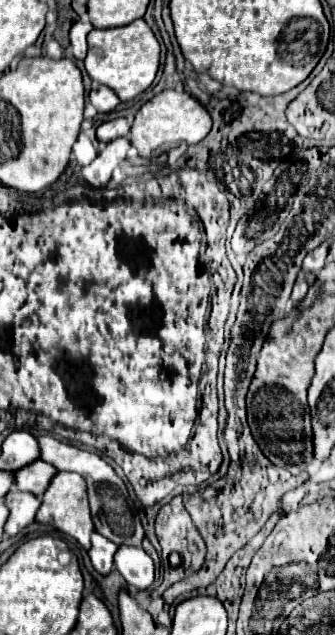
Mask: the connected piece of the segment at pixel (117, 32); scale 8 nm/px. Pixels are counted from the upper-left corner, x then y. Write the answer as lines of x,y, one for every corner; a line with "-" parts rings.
144,19
114,29
92,29
84,65
92,81
110,87
120,101
130,101
152,85
160,65
160,45

